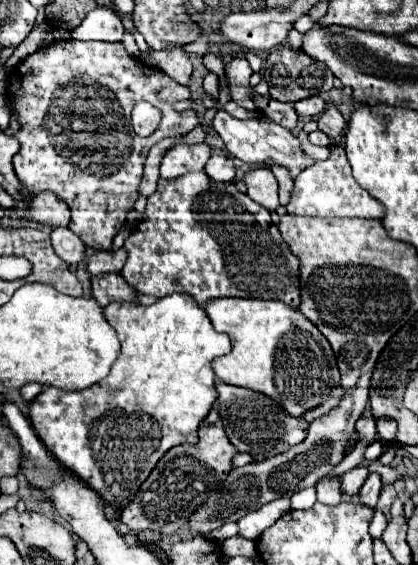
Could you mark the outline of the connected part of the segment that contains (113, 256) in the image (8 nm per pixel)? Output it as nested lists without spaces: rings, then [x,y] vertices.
[[[120,248],[116,252],[96,252],[90,262],[88,262],[88,272],[92,276],[102,276],[102,274],[120,274],[126,262],[126,250]]]

